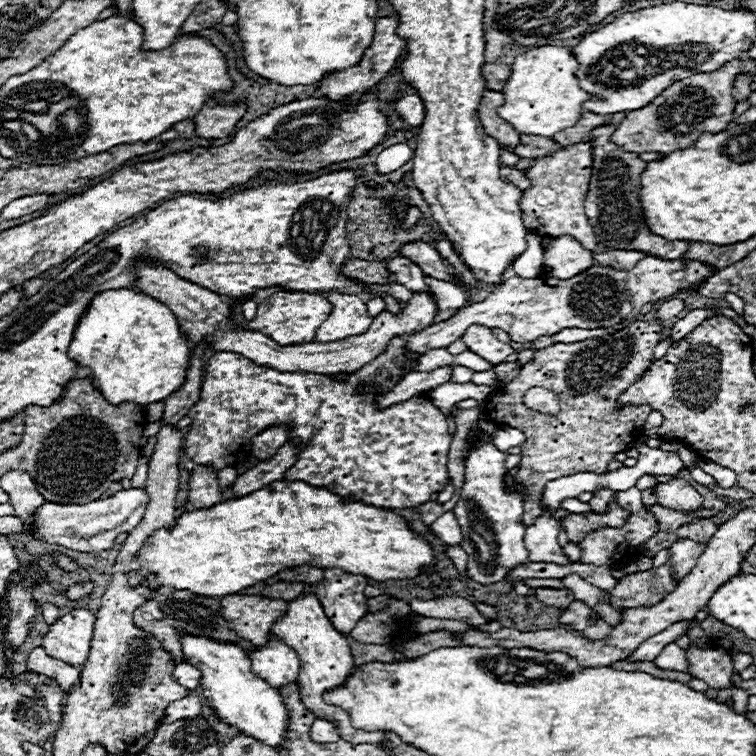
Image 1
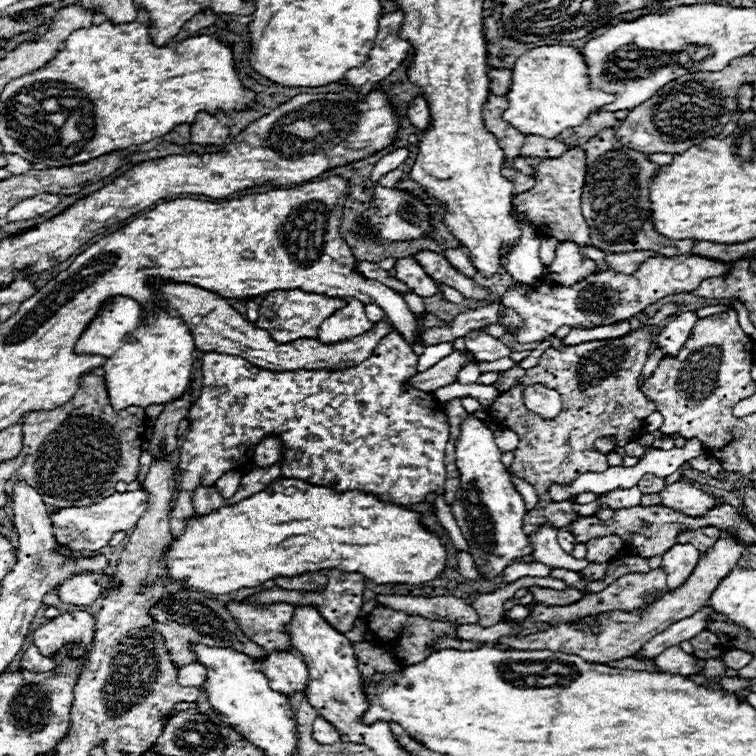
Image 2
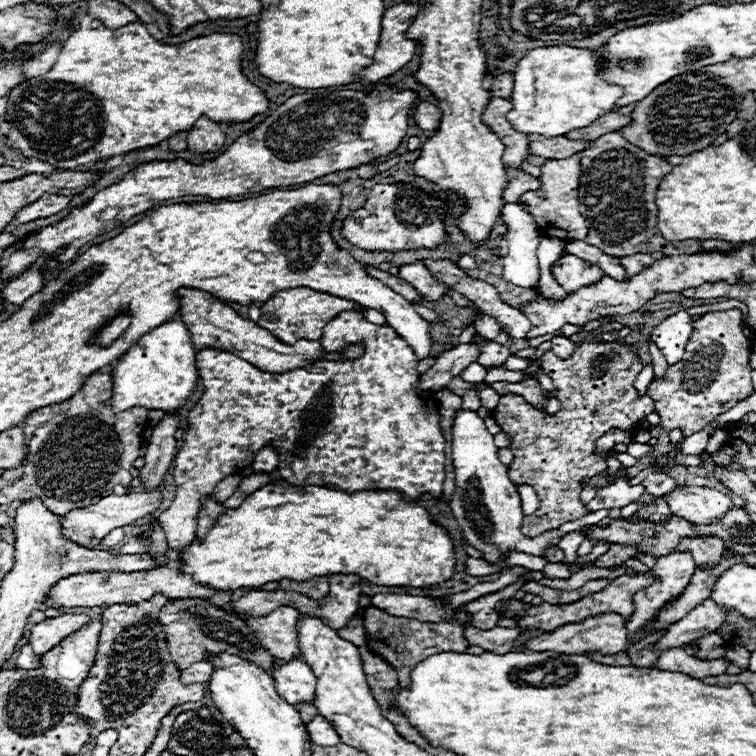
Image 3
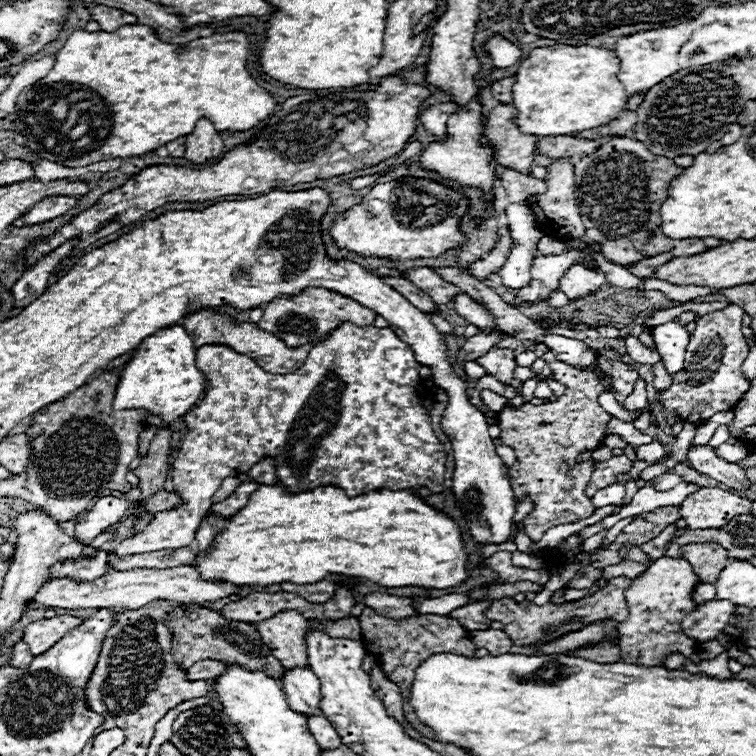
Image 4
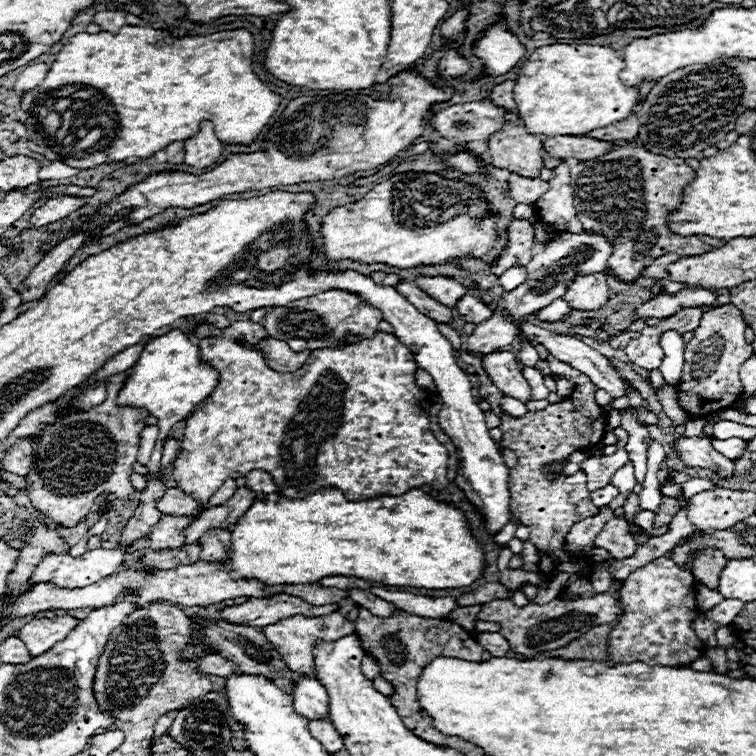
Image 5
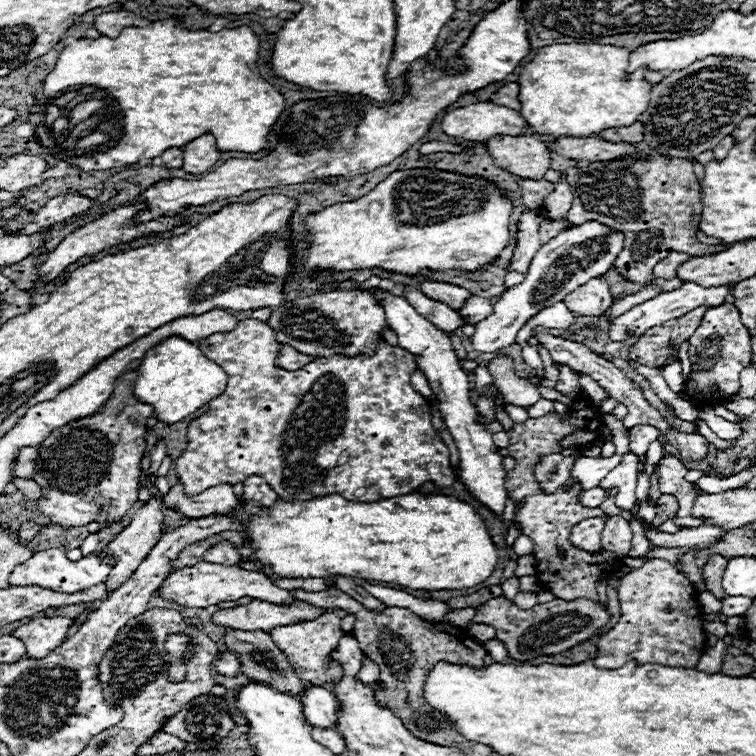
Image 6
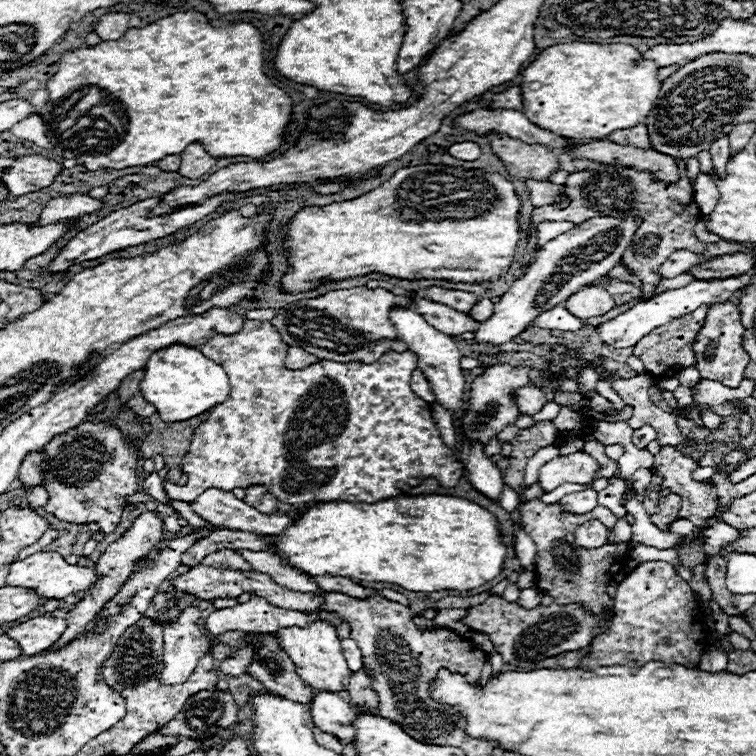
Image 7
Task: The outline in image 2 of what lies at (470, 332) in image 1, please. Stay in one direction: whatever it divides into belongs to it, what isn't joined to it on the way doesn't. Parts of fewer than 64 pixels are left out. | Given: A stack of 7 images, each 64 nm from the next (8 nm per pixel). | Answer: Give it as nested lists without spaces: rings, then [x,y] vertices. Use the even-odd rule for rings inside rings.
[[[470,330],[466,334],[466,348],[472,350],[478,362],[494,362],[498,358],[510,356],[510,348],[502,344],[498,338],[488,336],[482,330]]]

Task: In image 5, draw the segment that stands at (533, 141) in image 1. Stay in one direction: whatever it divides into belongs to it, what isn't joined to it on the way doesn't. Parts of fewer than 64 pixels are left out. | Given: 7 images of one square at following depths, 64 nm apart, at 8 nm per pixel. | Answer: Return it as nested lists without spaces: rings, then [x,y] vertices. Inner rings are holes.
[[[552,136],[552,138],[546,138],[542,144],[550,156],[556,156],[562,160],[576,158],[580,162],[594,160],[602,154],[608,154],[614,146],[612,142],[596,142],[594,138],[588,138],[588,136]]]

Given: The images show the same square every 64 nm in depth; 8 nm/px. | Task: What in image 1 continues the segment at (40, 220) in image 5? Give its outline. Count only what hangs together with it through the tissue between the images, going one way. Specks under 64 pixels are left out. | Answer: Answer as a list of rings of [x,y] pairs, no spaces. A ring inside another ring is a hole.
[[[48,194],[24,196],[24,198],[18,198],[16,202],[8,204],[8,206],[4,208],[2,218],[4,218],[4,220],[16,220],[16,218],[22,218],[22,216],[34,214],[34,212],[38,212],[38,210],[46,210],[46,208],[48,208]]]

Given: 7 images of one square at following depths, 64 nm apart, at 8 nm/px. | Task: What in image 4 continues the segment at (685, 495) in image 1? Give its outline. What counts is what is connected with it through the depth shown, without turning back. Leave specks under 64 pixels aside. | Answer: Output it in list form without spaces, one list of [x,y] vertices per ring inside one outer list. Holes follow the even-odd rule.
[[[700,488],[680,504],[680,516],[692,530],[722,528],[740,514],[752,512],[752,500],[720,488]]]

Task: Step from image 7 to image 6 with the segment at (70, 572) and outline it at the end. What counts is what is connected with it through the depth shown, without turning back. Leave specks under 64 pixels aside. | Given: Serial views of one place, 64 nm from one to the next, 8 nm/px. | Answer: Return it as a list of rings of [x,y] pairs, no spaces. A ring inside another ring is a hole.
[[[52,548],[52,550],[36,552],[32,558],[18,564],[12,570],[8,582],[12,586],[40,586],[40,588],[48,588],[48,590],[54,590],[54,592],[62,592],[62,594],[74,594],[74,592],[82,592],[82,590],[88,590],[88,588],[104,582],[108,572],[112,570],[112,566],[114,566],[112,560],[100,562],[100,558],[94,556],[94,554],[88,554],[82,560],[72,562],[72,560],[66,558],[66,554],[62,550]]]

